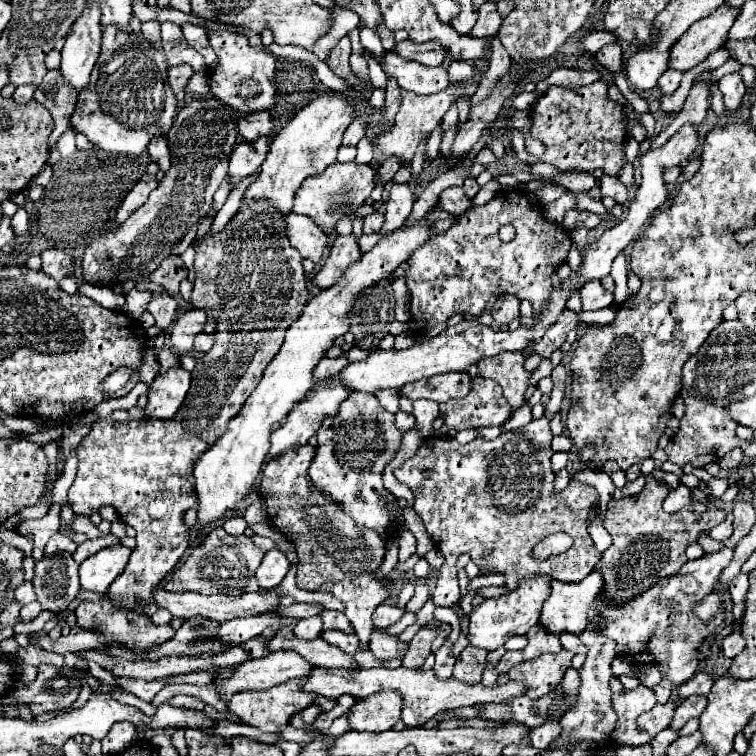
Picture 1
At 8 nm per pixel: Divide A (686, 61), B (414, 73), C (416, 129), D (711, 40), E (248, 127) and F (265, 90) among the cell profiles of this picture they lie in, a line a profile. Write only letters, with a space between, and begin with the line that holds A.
A D
B
C
E
F

